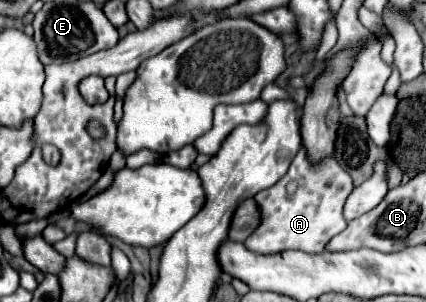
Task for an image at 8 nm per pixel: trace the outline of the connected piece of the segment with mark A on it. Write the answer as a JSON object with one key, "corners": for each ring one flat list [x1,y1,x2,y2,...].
{"corners":[[302,147,292,159,288,173,270,189,254,195,260,211,260,225,246,239,246,247,256,253,280,253,286,249,322,253,326,243,346,229,342,207,352,189,352,177,336,163,336,159,324,157,314,165]]}

